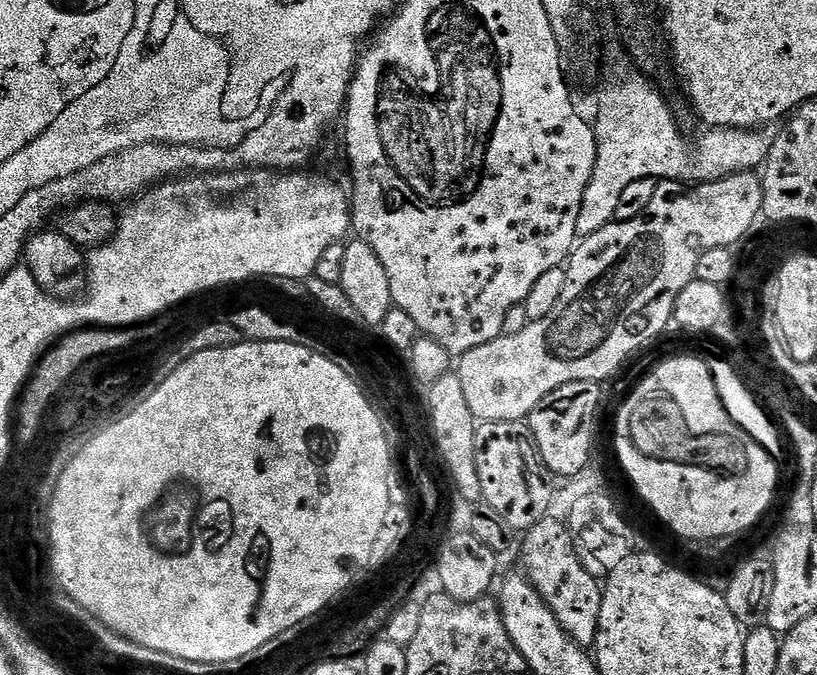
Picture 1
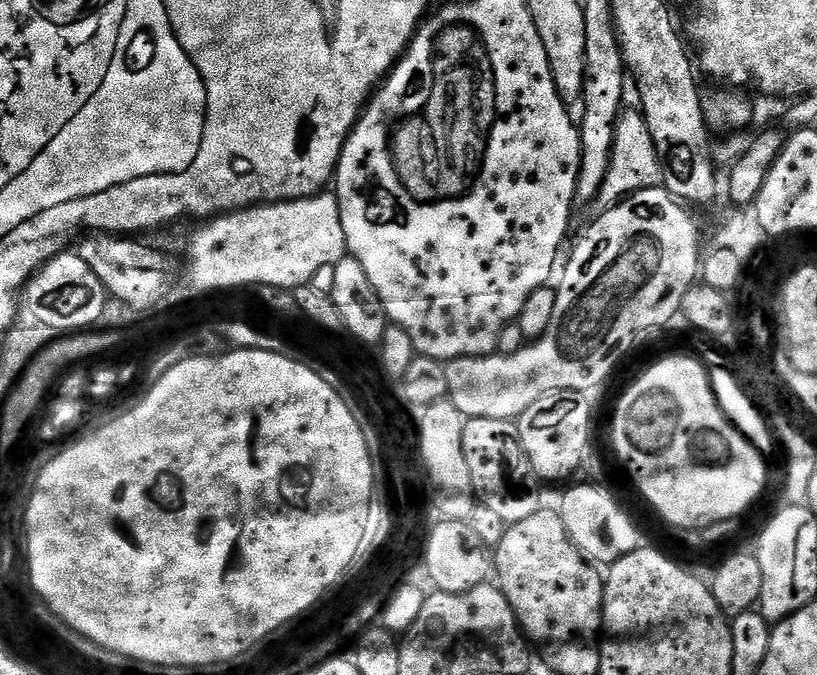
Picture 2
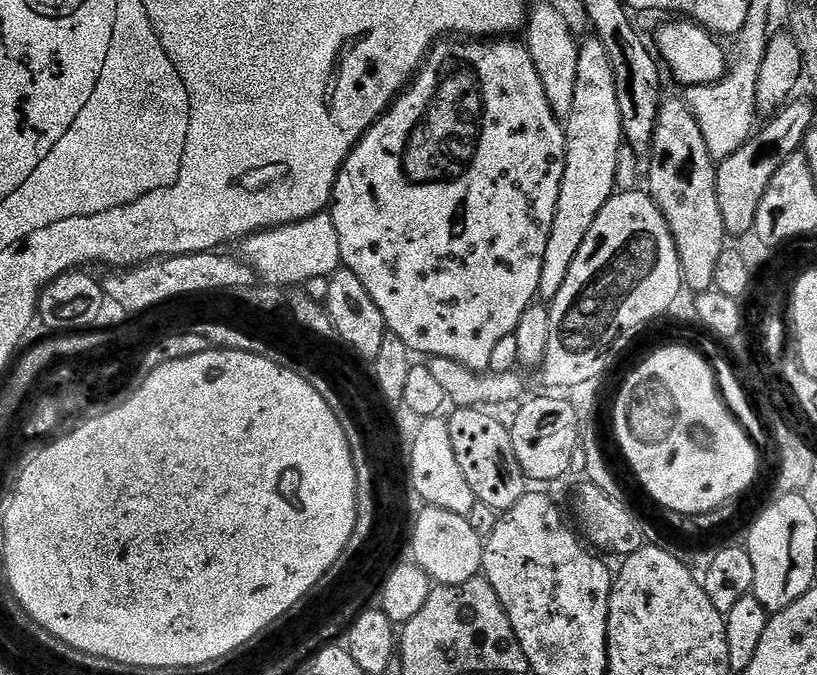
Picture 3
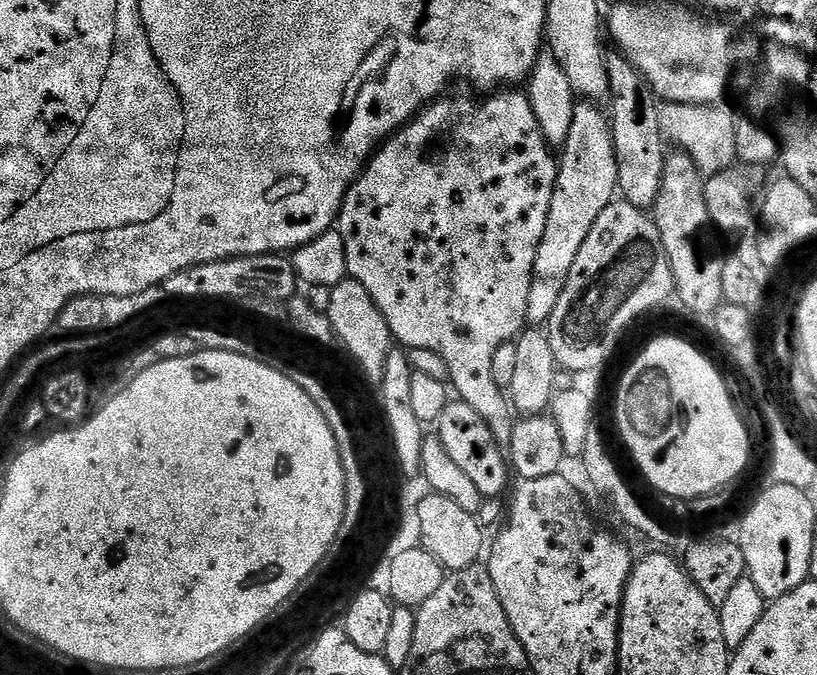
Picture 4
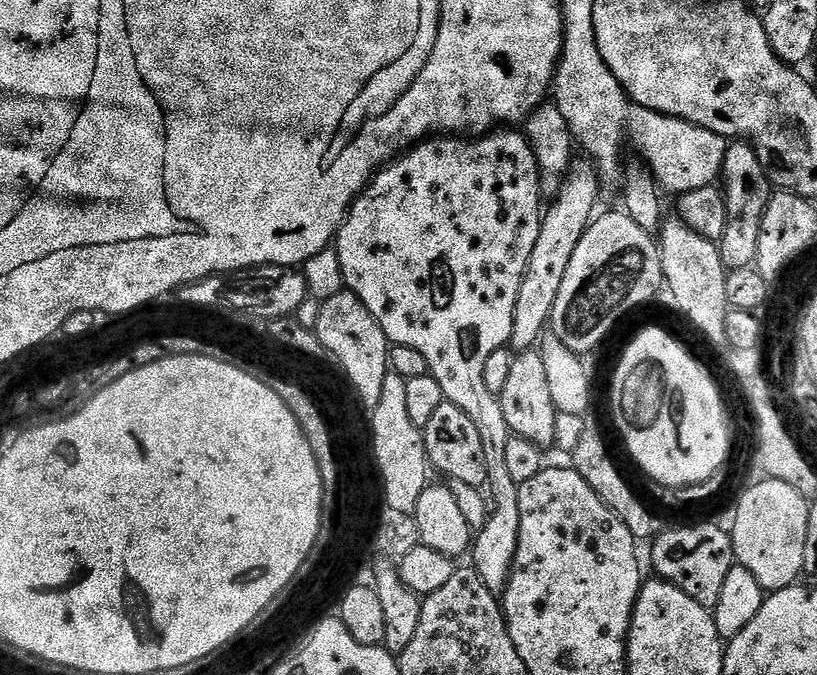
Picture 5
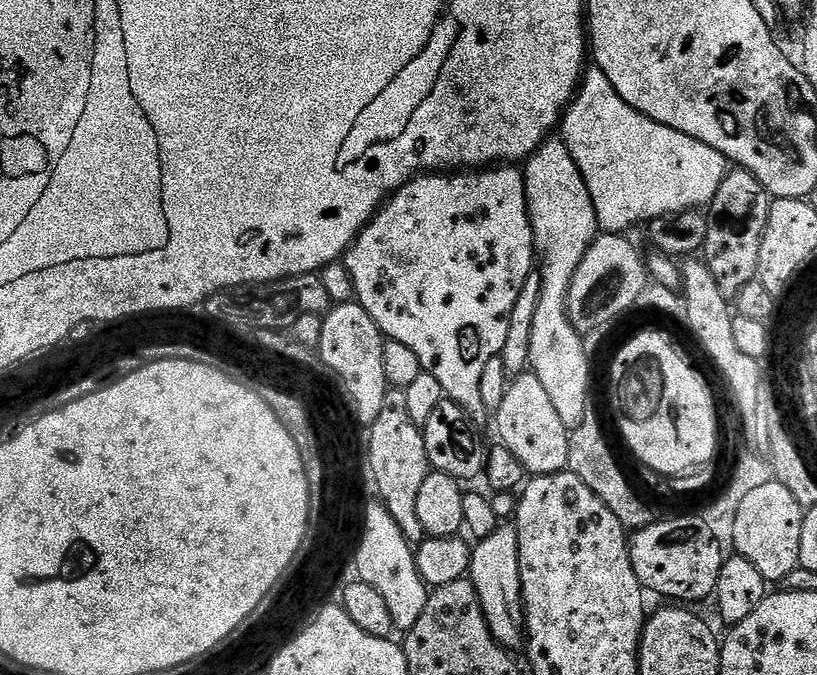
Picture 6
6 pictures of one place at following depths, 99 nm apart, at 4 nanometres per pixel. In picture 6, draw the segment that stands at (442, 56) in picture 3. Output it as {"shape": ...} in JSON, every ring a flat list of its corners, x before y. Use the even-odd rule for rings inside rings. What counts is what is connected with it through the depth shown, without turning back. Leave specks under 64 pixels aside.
{"shape":[[488,166,483,170,437,170,426,172,407,180,397,192,392,193,384,201,379,212,373,216,368,225,356,235,356,241,344,253,342,262,354,282,355,299,364,307,366,314,374,318,385,338,394,342,402,342,402,346,418,357,421,369,434,378,438,378,445,397,459,404,464,413,473,421,489,419,489,409,482,402,480,383,482,370,486,370,486,362,499,356,502,346,506,346,506,329,510,326,510,310,514,310,514,302,518,302,518,294,522,294,522,286,534,274,532,259,538,253,532,243,532,227,528,217,528,204,524,194,524,173,516,166],[504,522,484,540,476,540,468,567,468,576,478,594,478,602,486,626,495,640,509,650,523,649,526,644,524,627,524,595,518,558,518,534,515,523]]}

